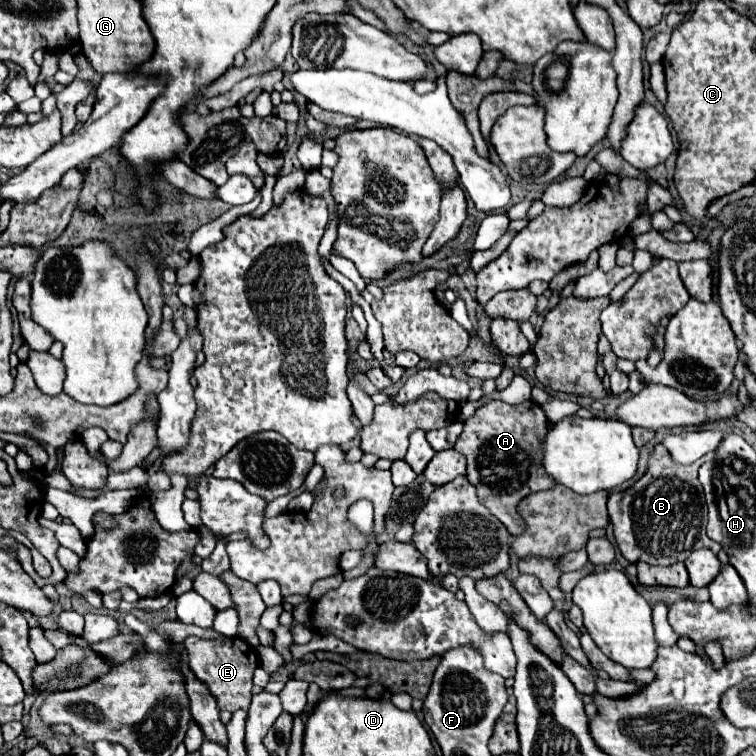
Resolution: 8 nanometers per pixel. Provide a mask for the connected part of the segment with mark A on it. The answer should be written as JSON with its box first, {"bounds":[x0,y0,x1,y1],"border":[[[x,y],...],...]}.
{"bounds":[455,400,555,536],"border":[[[489,400],[465,422],[455,444],[455,450],[466,457],[467,478],[477,488],[481,504],[505,524],[511,536],[519,536],[525,530],[517,504],[531,492],[555,488],[555,480],[543,470],[543,434],[547,434],[547,416],[533,400],[517,406]]]}

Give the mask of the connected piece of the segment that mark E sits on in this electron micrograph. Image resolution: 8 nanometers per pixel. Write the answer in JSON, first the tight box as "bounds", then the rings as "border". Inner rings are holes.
{"bounds":[185,636,259,710],"border":[[[197,636],[185,638],[185,650],[189,656],[189,668],[197,680],[201,680],[211,696],[217,700],[219,710],[239,710],[249,708],[251,704],[251,688],[253,688],[253,672],[259,666],[259,656],[255,650],[247,646],[243,640],[203,640]]]}

